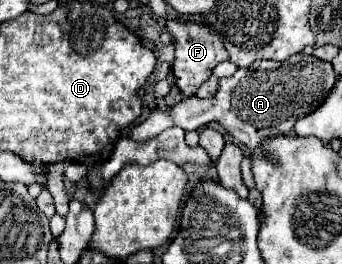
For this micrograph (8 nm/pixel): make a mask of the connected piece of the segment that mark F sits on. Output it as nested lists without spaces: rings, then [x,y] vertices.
[[[168,20],[166,22],[166,30],[176,40],[176,44],[174,44],[176,46],[176,58],[174,58],[174,64],[172,64],[172,74],[174,74],[176,86],[180,88],[180,92],[184,96],[194,96],[198,86],[210,78],[214,66],[218,62],[228,60],[228,52],[222,46],[220,36],[214,30],[210,30],[208,26],[202,26],[202,24],[196,24],[196,22]]]

